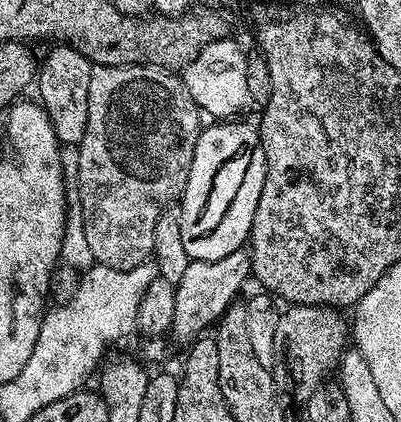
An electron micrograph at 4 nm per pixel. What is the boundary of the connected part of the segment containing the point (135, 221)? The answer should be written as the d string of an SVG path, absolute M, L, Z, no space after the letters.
M93 66L88 86L86 133L78 144L78 173L81 207L87 244L102 267L134 269L153 258L154 229L160 212L179 200L190 177L194 149L202 130L202 112L190 97L179 74L158 67Z

